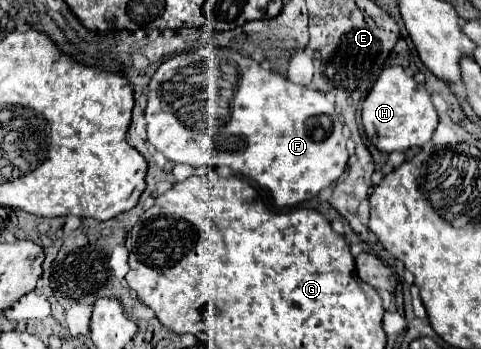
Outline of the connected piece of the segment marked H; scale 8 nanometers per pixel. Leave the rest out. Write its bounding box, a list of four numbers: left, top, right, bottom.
[361,65,439,153]

